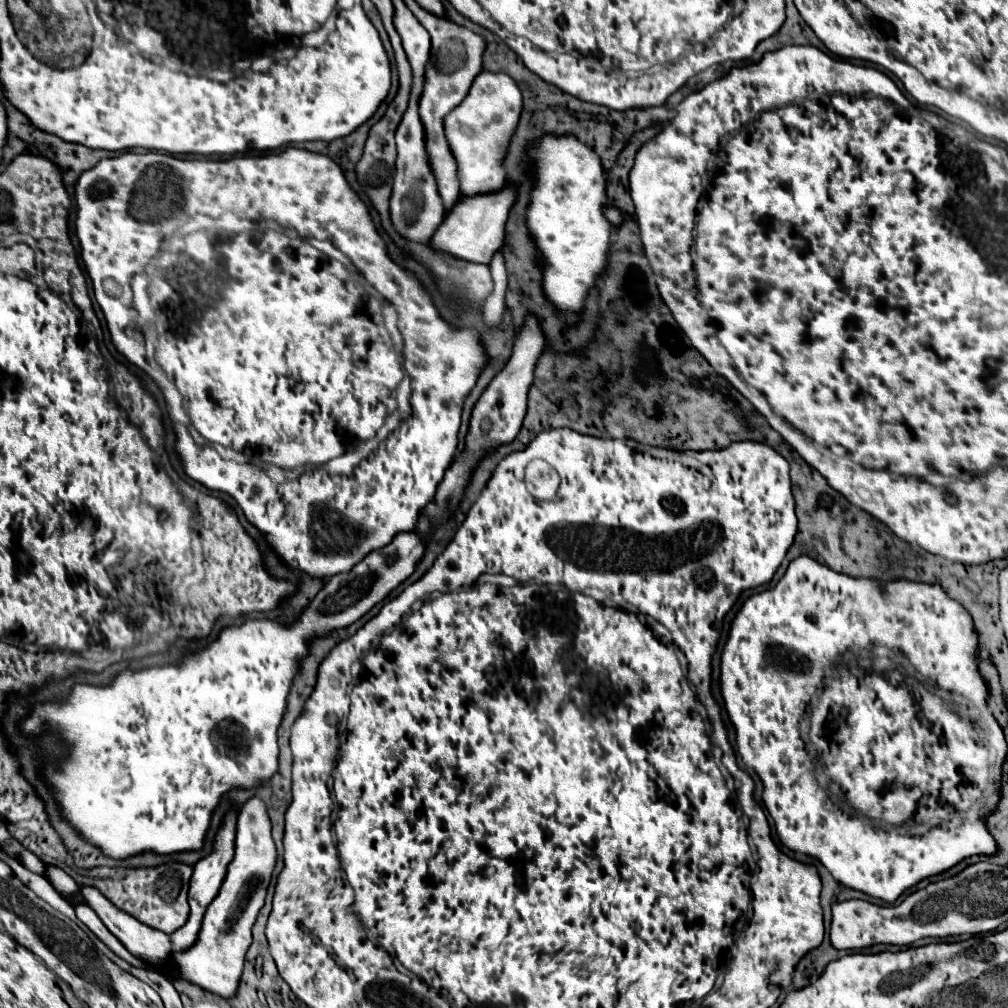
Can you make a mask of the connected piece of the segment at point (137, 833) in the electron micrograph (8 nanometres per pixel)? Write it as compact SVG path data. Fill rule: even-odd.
M528 315L524 329L514 343L510 361L490 381L472 411L464 451L458 453L452 465L446 469L444 481L438 485L434 501L430 501L430 505L420 511L416 529L412 533L398 533L386 547L368 553L360 563L354 565L354 569L330 577L324 589L312 599L310 607L304 609L296 625L286 629L272 621L246 621L240 627L224 629L218 641L186 657L178 667L124 671L108 687L76 685L66 703L46 703L34 707L32 715L22 721L22 729L26 733L38 733L42 725L52 725L60 729L62 737L70 743L70 755L58 767L58 771L46 769L44 775L54 787L54 797L62 805L64 815L88 841L98 845L108 857L114 859L140 851L176 853L200 849L210 823L210 813L218 805L222 793L232 788L257 788L260 779L270 779L278 771L278 725L286 709L286 697L296 673L296 663L302 655L306 655L306 641L318 633L328 635L336 629L336 625L352 625L372 605L380 603L392 589L396 589L414 573L416 565L426 553L426 545L432 539L432 533L442 527L458 509L480 459L500 445L512 443L520 433L524 413L528 409L528 389L532 385L534 367L542 351L544 335L540 333L536 317Z

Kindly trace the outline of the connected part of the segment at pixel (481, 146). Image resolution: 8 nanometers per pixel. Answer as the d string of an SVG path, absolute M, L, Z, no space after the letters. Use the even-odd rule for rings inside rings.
M482 71L464 101L444 117L444 133L450 143L450 151L458 163L460 193L474 197L476 193L496 193L504 185L504 151L518 125L522 111L522 95L512 77L506 73Z

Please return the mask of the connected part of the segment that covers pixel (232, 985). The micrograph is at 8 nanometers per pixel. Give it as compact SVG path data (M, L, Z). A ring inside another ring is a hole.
M258 797L248 799L238 815L236 855L228 865L228 875L220 887L218 897L210 903L204 915L204 925L200 929L196 943L186 951L172 953L172 961L162 967L148 965L146 961L140 961L140 967L148 971L160 971L160 975L168 977L170 981L184 979L222 999L230 999L236 995L242 977L244 957L252 943L252 925L256 921L258 911L264 907L266 889L270 885L270 877L278 857L270 831L272 823L268 817L268 809L264 807L264 801Z

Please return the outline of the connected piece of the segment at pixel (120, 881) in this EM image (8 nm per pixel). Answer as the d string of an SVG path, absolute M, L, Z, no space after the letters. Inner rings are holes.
M174 861L162 863L158 867L108 869L108 877L98 877L98 889L102 889L102 893L116 907L124 909L144 925L164 933L174 933L188 921L190 915L188 885L190 885L190 865L176 865Z

